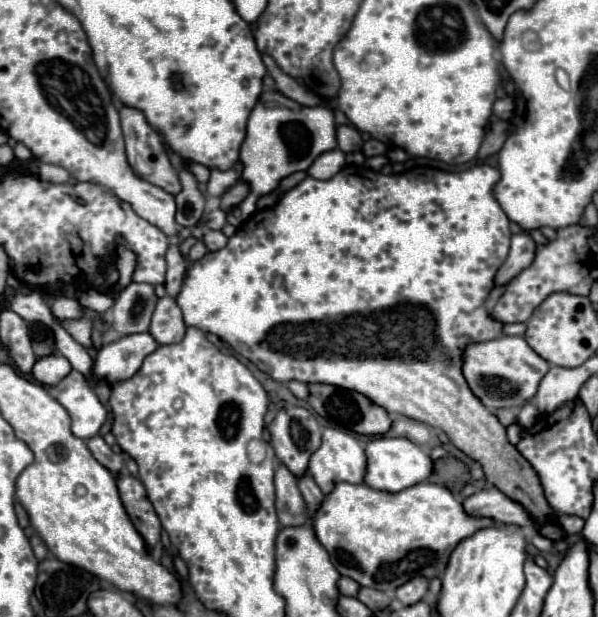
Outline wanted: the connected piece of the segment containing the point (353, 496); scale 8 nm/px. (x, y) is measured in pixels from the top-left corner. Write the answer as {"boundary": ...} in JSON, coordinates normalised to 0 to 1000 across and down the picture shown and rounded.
{"boundary":[[[707,780],[687,786],[667,799],[634,796],[610,783],[564,783],[554,799],[543,802],[533,825],[520,835],[520,854],[533,874],[533,880],[547,890],[560,922],[594,938],[607,951],[624,951],[640,961],[657,961],[677,942],[704,932],[711,938],[737,935],[751,906],[751,896],[761,883],[788,870],[801,854],[824,851],[818,841],[791,841],[774,828],[771,809],[764,809],[751,793]]]}

